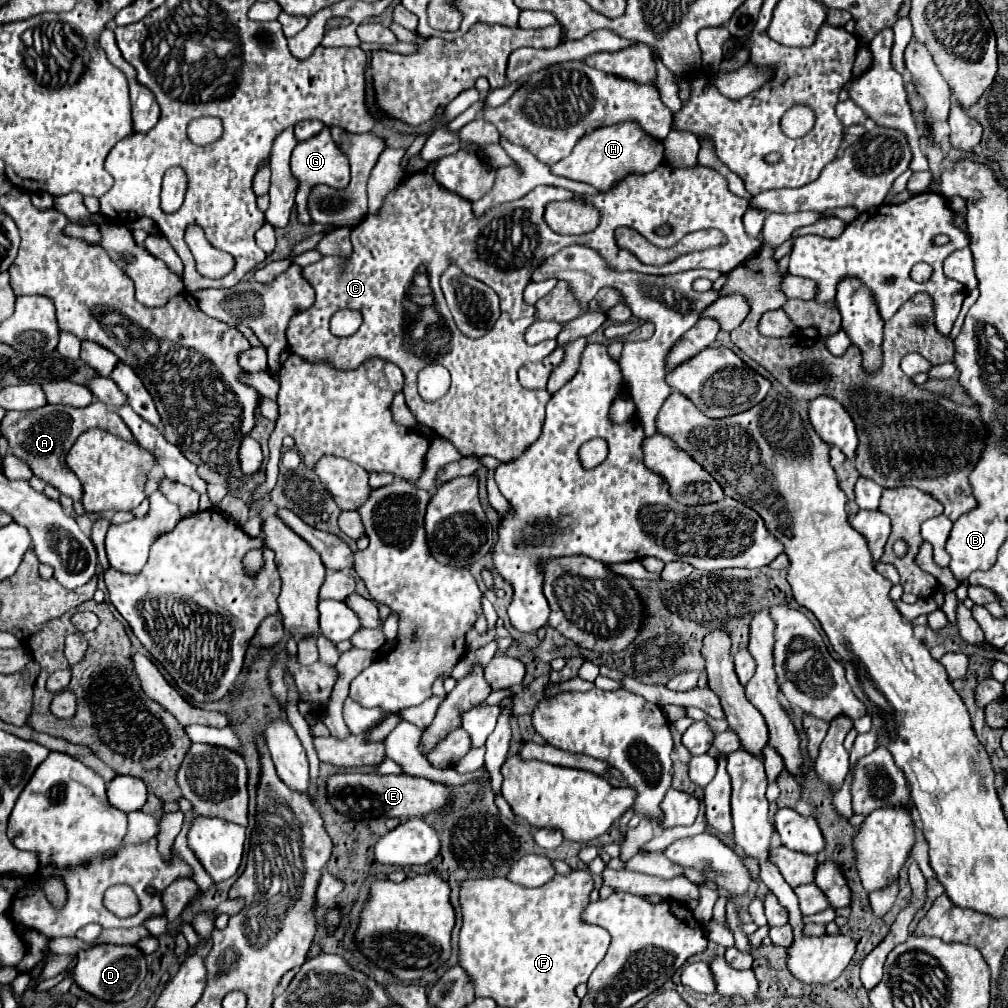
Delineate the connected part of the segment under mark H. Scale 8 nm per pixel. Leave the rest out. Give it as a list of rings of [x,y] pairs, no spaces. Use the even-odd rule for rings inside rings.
[[[620,123],[614,127],[606,127],[606,129],[584,135],[576,143],[572,153],[560,163],[552,165],[550,171],[558,177],[588,183],[604,193],[604,191],[610,191],[620,179],[626,179],[628,175],[654,171],[662,163],[662,157],[664,157],[662,143],[644,135],[644,131],[640,131],[634,123]]]

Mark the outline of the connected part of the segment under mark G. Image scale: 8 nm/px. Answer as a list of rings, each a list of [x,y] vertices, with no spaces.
[[[324,127],[322,133],[318,133],[316,137],[304,141],[304,143],[298,143],[292,151],[292,161],[290,161],[290,169],[292,169],[292,175],[296,177],[298,181],[298,189],[296,189],[296,205],[298,205],[298,219],[302,223],[312,223],[310,215],[308,215],[308,209],[306,209],[306,199],[308,199],[308,193],[310,193],[310,187],[316,185],[316,183],[326,183],[330,187],[338,187],[338,189],[344,189],[348,183],[350,183],[350,167],[348,167],[348,161],[344,157],[344,153],[334,145],[330,133],[328,133],[328,127]]]

